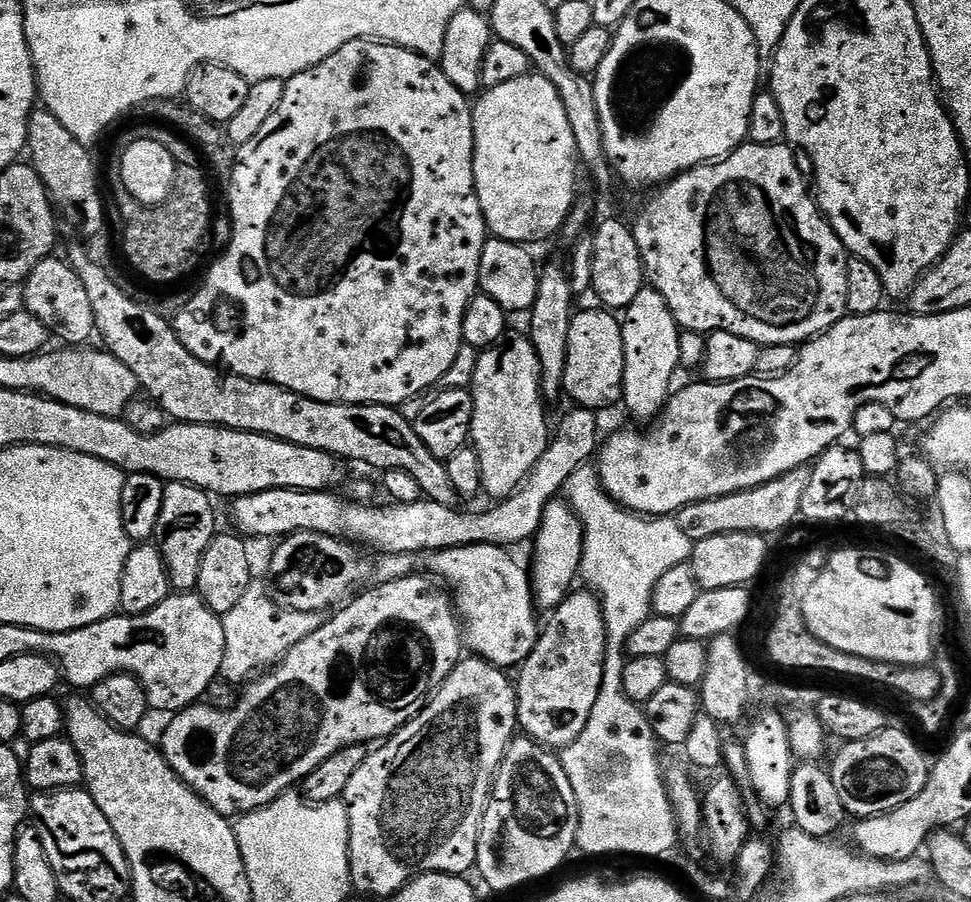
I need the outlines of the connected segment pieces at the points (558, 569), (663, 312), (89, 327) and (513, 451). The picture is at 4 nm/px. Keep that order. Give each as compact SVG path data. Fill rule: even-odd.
M554 499L546 506L546 514L542 514L540 528L534 537L535 544L536 553L530 567L532 594L541 609L554 610L568 599L574 588L572 583L577 583L584 549L584 528L563 499Z
M645 286L638 298L634 298L634 302L630 302L630 306L623 309L622 342L626 366L622 404L640 420L655 421L670 399L673 391L672 379L680 368L678 342L681 331L674 314L670 314L670 308L666 306L666 300L654 287Z
M49 258L38 262L34 266L28 279L24 281L24 308L42 326L46 326L53 337L56 336L68 346L84 346L93 339L96 330L96 319L94 318L94 306L90 306L90 298L86 295L86 286L82 286L82 278L74 274L72 265L67 259Z
M505 335L504 339L489 348L483 349L476 360L476 369L472 372L470 383L472 401L474 402L474 418L470 433L471 447L478 454L478 462L482 466L483 491L493 496L493 501L499 502L510 495L518 485L524 481L526 474L542 458L548 448L550 427L544 417L546 401L540 394L540 363L538 354L534 350L532 341L527 335Z

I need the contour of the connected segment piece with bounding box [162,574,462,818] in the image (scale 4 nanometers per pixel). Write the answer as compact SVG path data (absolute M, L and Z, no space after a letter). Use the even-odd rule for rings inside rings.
M424 574L407 576L394 582L376 584L372 586L369 592L361 591L351 603L341 607L339 611L332 614L337 614L337 616L329 615L325 619L323 626L318 630L314 630L314 634L310 634L310 638L302 638L302 642L298 642L298 646L294 646L294 650L290 650L290 654L286 654L275 668L271 669L267 674L251 681L241 691L245 692L241 694L240 701L233 708L228 708L223 712L220 708L211 708L210 705L204 704L205 702L197 702L191 708L186 708L183 712L175 713L169 719L172 721L169 722L168 729L164 732L164 744L162 743L162 751L164 757L168 760L168 765L211 808L218 810L218 814L229 818L239 818L245 812L253 812L259 808L266 807L267 804L273 804L285 792L295 789L314 770L318 770L318 766L322 766L322 762L326 762L326 758L330 758L330 754L338 754L338 750L349 748L355 744L368 746L371 745L371 740L381 739L380 741L383 741L385 738L395 736L397 730L405 728L424 709L424 705L428 703L432 693L443 684L445 678L449 676L452 669L462 659L462 624L458 619L453 597L447 591L444 591L444 593L439 592L436 588L431 588L428 585L429 577L427 575L425 576Z

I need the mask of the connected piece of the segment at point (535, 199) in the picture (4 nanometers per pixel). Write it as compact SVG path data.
M529 74L489 88L480 98L472 109L474 182L489 233L495 239L525 246L532 246L535 240L555 237L578 199L576 139L574 130L570 130L570 118L566 118L566 106L562 106L562 98L558 98L558 90L554 90L544 76Z

